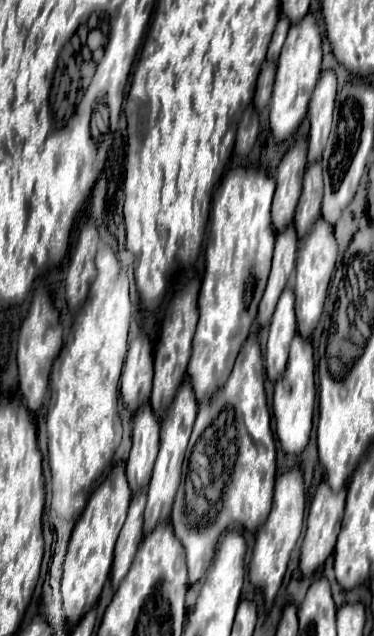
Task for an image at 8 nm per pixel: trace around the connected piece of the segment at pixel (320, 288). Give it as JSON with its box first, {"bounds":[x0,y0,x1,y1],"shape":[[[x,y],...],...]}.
{"bounds":[296,219,338,339],"shape":[[[320,219],[314,229],[308,233],[308,239],[298,245],[298,259],[296,259],[296,319],[298,319],[298,333],[304,339],[310,339],[316,325],[320,323],[324,303],[328,297],[328,287],[334,277],[334,267],[336,267],[336,255],[338,255],[338,245],[334,239],[334,233],[330,225]]]}

